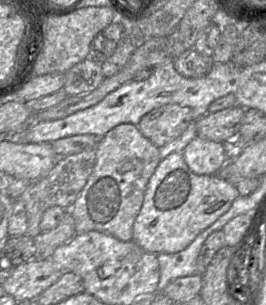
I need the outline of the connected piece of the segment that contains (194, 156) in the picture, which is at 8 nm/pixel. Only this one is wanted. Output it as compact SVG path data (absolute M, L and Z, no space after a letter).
M196 136L182 151L188 168L197 175L216 175L226 165L224 143Z

